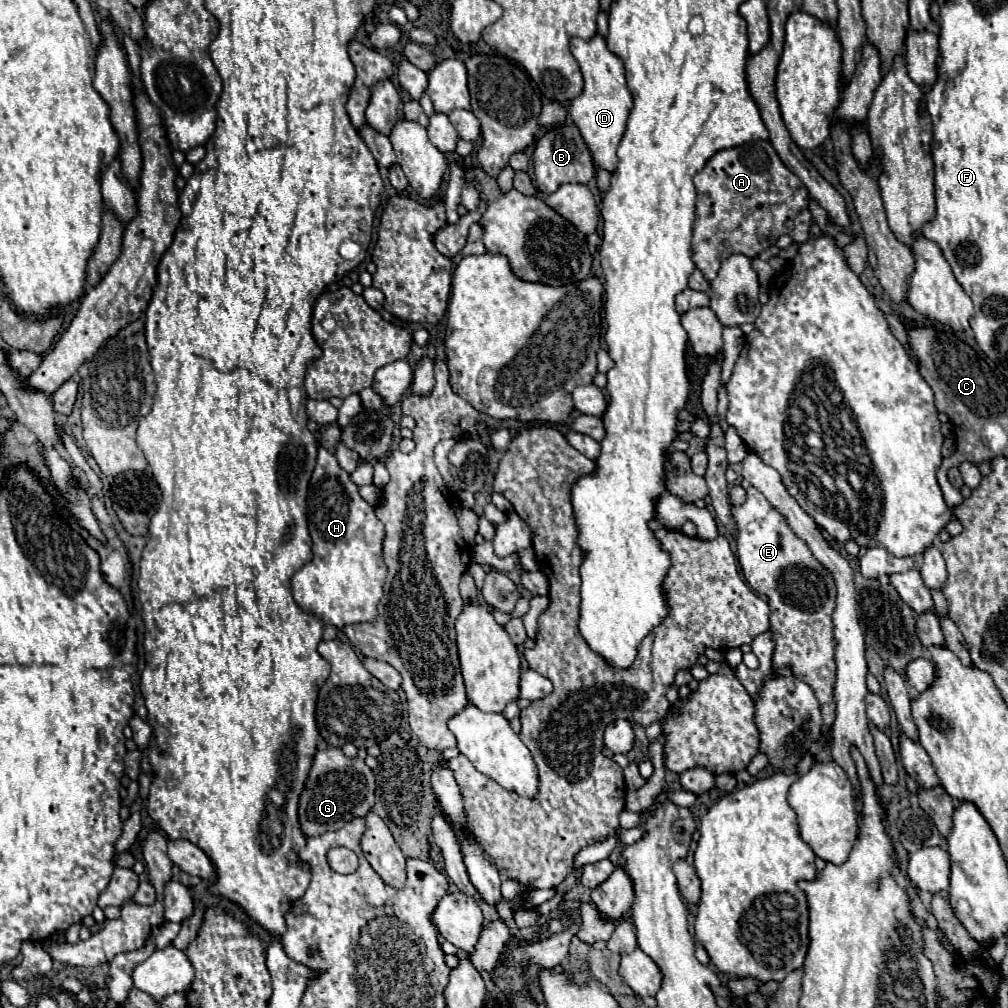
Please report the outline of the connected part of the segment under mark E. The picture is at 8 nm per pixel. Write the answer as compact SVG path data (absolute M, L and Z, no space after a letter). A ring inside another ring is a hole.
M754 487L748 489L746 503L740 507L732 507L732 517L738 525L736 545L738 545L738 561L740 561L742 573L756 593L768 597L768 605L772 611L770 631L774 631L774 641L776 641L772 663L774 665L792 665L796 669L796 673L800 673L800 679L814 689L816 699L820 701L824 727L832 727L834 709L836 709L834 693L832 693L834 675L836 675L836 663L834 663L836 641L834 641L834 633L832 633L834 631L832 609L836 607L836 601L834 601L836 585L832 585L832 577L828 577L828 571L812 557L812 553L808 553L808 545L804 545L804 541L800 541L792 533L792 529L788 527L788 521L784 521L784 517L768 503L768 499L758 489L754 489Z

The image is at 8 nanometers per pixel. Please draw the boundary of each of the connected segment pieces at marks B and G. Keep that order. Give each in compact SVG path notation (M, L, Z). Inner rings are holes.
M562 125L562 127L554 127L552 131L548 131L536 143L532 163L534 163L534 177L538 183L536 187L544 195L554 193L562 183L588 183L596 175L592 155L588 151L586 143L582 141L576 125Z
M330 747L318 751L314 757L314 765L310 769L306 787L300 797L300 825L306 837L316 837L332 829L340 829L356 817L364 817L374 805L376 781L372 769L360 759L346 757L342 749Z

